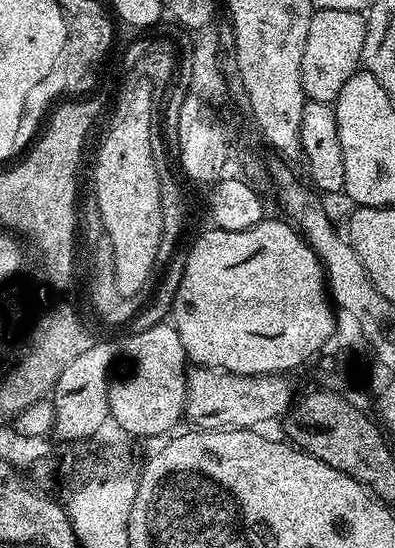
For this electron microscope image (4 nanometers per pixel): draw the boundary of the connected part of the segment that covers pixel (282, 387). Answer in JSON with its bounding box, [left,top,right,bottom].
[184,367,294,429]

